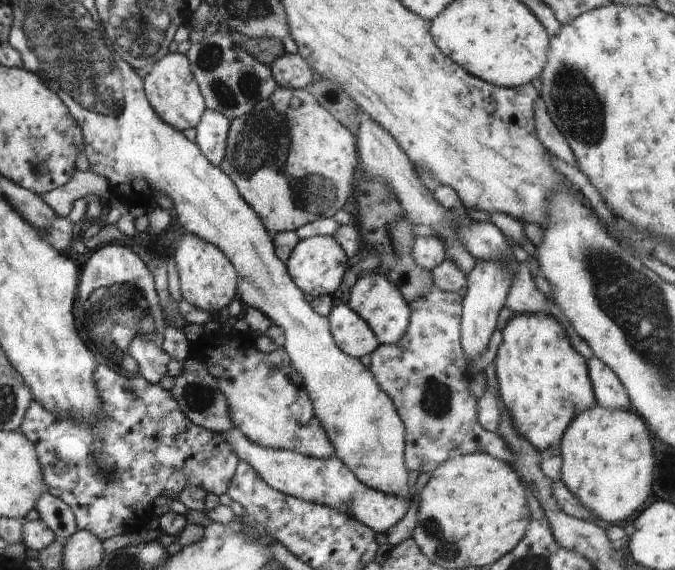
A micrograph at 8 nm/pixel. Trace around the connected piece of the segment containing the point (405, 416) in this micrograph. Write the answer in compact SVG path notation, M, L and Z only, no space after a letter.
M431 287L429 290L427 290L421 297L414 298L412 302L409 304L409 325L407 328L407 331L405 332L405 335L398 341L389 345L385 344L379 344L378 348L376 350L373 350L371 353L371 364L369 369L371 370L371 373L374 375L374 378L376 379L376 382L378 383L378 386L392 399L392 402L394 403L394 406L396 407L397 413L399 414L399 417L402 419L402 422L405 424L405 465L408 470L416 470L416 472L429 472L431 473L432 470L434 470L436 467L442 466L446 461L450 461L456 457L464 456L464 455L469 455L470 453L486 453L489 454L491 457L494 457L495 459L500 459L500 460L505 460L512 468L515 470L515 467L513 466L513 460L514 460L514 455L513 451L509 449L509 446L506 444L506 441L498 434L498 433L491 433L488 432L485 428L482 428L482 425L478 422L477 419L477 399L470 394L470 390L468 389L469 383L470 383L470 378L471 376L468 374L467 370L467 362L466 362L466 356L465 352L463 351L463 348L461 347L461 312L462 312L462 297L460 297L457 292L456 293L449 293L448 291L442 291L440 289L436 289L434 287Z

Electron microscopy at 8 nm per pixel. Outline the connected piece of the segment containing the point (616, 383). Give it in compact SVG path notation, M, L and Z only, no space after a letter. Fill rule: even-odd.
M598 357L587 360L588 374L597 403L607 409L630 409L628 393L614 371Z

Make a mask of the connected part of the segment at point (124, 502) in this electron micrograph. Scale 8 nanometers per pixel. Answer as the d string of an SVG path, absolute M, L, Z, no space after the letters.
M102 364L98 365L95 377L103 412L94 423L62 419L33 400L21 424L23 434L37 447L46 490L70 507L80 531L91 532L101 541L118 534L138 533L152 518L148 510L158 496L178 499L186 486L197 486L218 496L227 491L239 458L223 433L195 425L159 382L152 384L136 375L126 378Z

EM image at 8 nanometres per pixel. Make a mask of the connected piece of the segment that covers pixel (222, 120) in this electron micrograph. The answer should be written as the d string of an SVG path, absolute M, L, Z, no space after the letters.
M206 109L196 125L195 143L214 166L220 167L223 163L230 123L220 112Z

